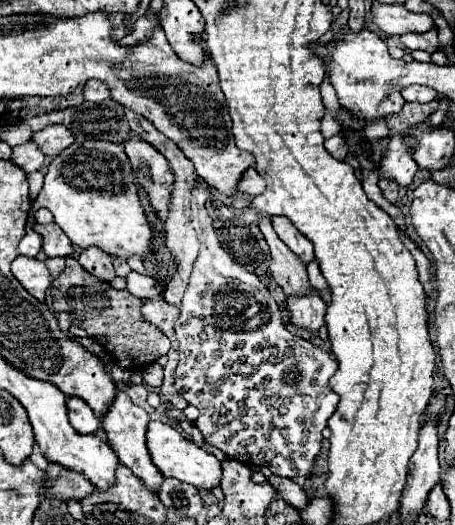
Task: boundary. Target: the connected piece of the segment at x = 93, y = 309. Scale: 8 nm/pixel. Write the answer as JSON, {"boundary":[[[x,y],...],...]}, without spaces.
{"boundary":[[[72,257],[66,259],[64,271],[52,281],[52,307],[56,313],[66,311],[72,317],[72,325],[82,327],[92,339],[96,339],[106,351],[110,351],[116,363],[130,371],[144,371],[150,363],[154,363],[160,355],[166,355],[170,349],[168,337],[144,321],[140,307],[142,299],[134,297],[128,291],[118,291],[110,283],[102,283],[88,271],[80,267],[80,263]]]}

